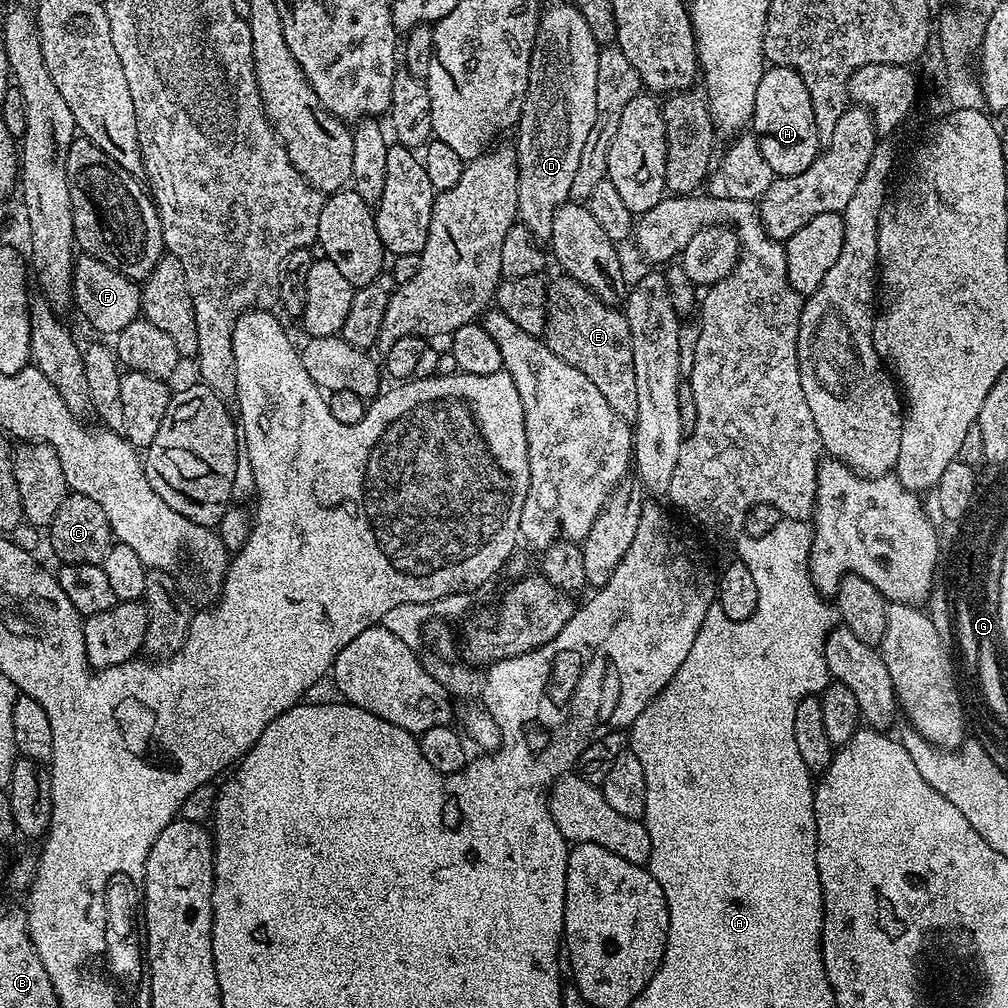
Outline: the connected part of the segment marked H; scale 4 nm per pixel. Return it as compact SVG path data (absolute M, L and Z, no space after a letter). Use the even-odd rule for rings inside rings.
M769 67L762 74L762 82L758 82L758 95L754 97L754 114L751 131L756 135L758 146L762 146L762 155L770 162L770 170L777 176L793 176L802 174L810 162L814 162L822 145L818 138L818 130L814 126L814 106L810 106L810 90L806 90L806 82L792 68Z

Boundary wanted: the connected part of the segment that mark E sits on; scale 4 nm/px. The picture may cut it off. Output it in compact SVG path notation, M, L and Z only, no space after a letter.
M563 274L557 275L556 281L548 284L548 301L546 302L546 326L542 337L545 344L562 362L574 366L574 370L582 370L598 390L602 390L602 398L610 402L614 414L632 422L638 414L637 381L634 379L634 357L631 350L630 326L627 318L619 307L602 302L598 294L586 290L582 282Z

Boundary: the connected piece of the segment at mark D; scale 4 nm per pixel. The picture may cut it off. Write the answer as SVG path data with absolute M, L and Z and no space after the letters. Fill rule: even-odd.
M575 3L556 4L553 8L545 7L541 11L536 44L532 47L532 53L530 54L526 98L518 121L520 133L517 134L516 141L514 141L516 165L518 166L518 220L519 223L527 226L535 234L537 240L541 242L551 241L554 214L563 204L569 203L570 185L574 183L574 174L578 170L578 161L582 159L582 146L586 142L586 137L590 134L590 129L594 126L594 114L598 114L598 54L600 49L601 45L597 44L594 34L590 34L590 26L586 26L586 18L582 14L578 14Z

